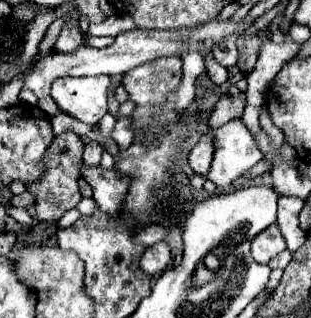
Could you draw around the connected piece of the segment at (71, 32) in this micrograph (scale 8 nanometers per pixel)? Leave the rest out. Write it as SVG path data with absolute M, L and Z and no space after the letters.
M71 19L63 25L61 35L55 43L55 49L63 51L63 53L71 53L71 51L75 51L75 47L81 47L81 45L83 45L83 33L79 29L79 21Z

